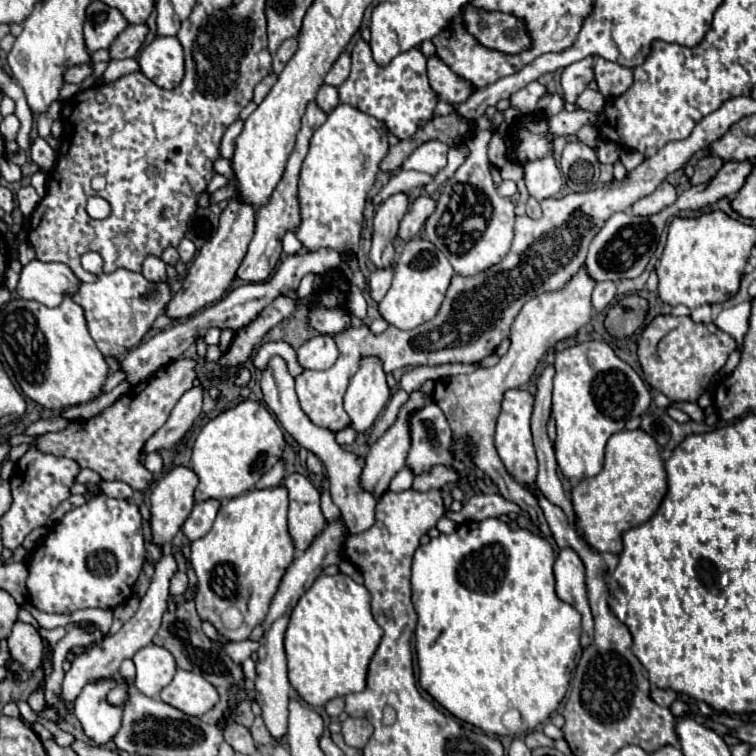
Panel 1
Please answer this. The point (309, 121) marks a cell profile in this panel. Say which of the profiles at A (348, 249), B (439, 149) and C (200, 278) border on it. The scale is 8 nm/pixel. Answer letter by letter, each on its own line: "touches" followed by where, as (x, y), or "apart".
A: touches (300, 171)
B: apart
C: touches (249, 244)

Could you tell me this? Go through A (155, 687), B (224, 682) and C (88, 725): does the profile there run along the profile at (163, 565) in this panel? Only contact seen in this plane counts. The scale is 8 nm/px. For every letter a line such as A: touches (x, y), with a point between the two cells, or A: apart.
A: touches (141, 648)
B: touches (159, 627)
C: touches (88, 683)

